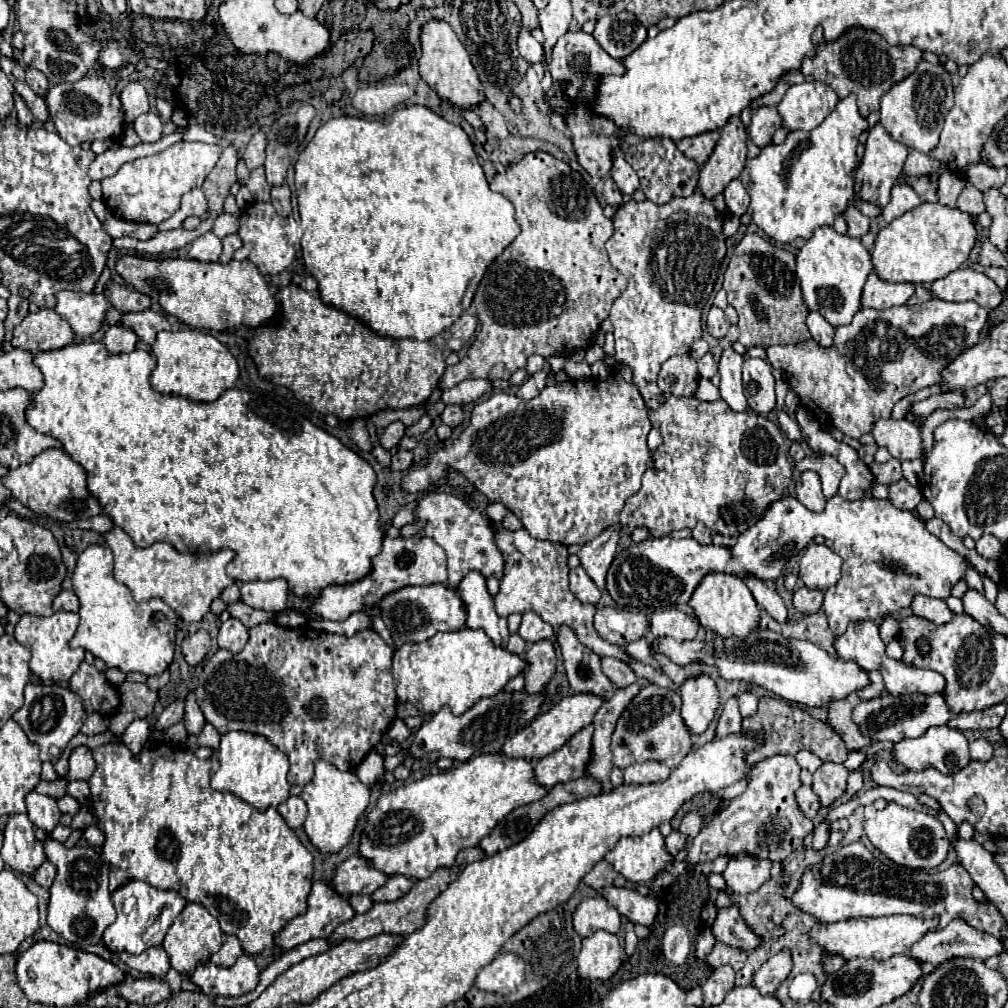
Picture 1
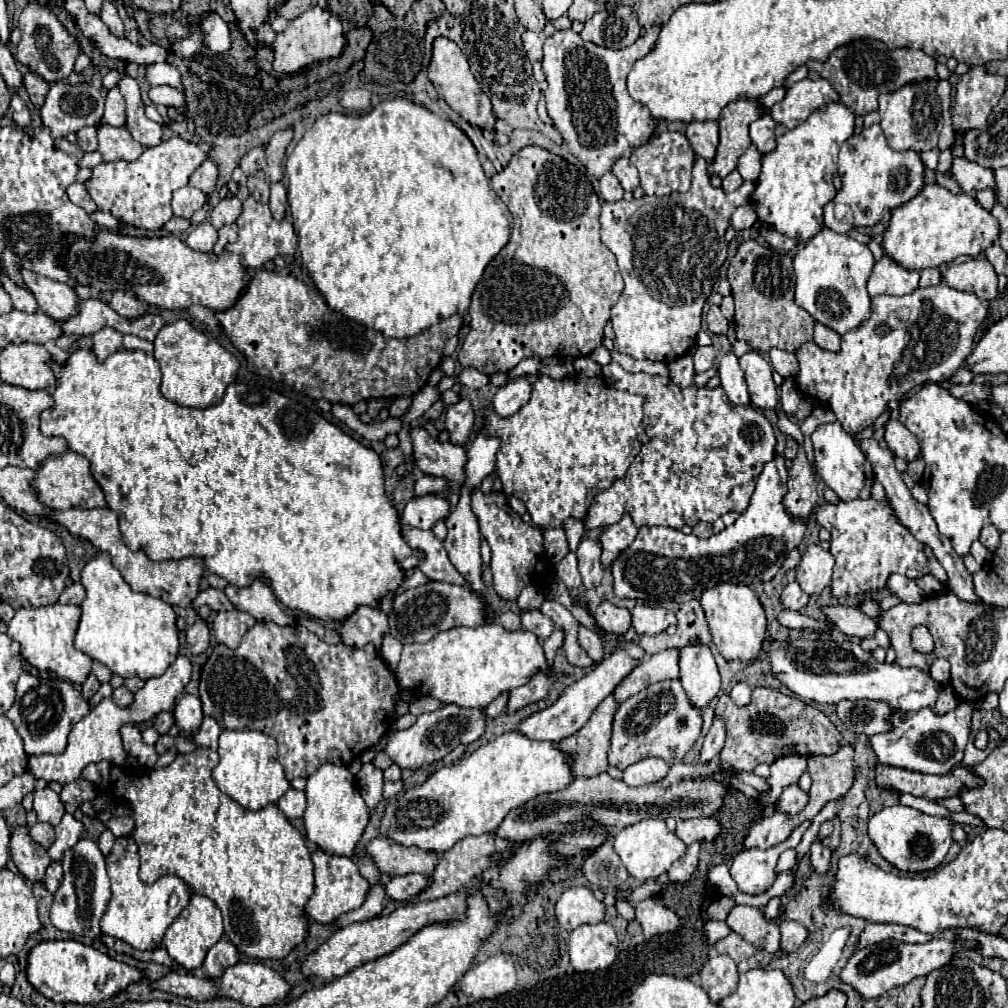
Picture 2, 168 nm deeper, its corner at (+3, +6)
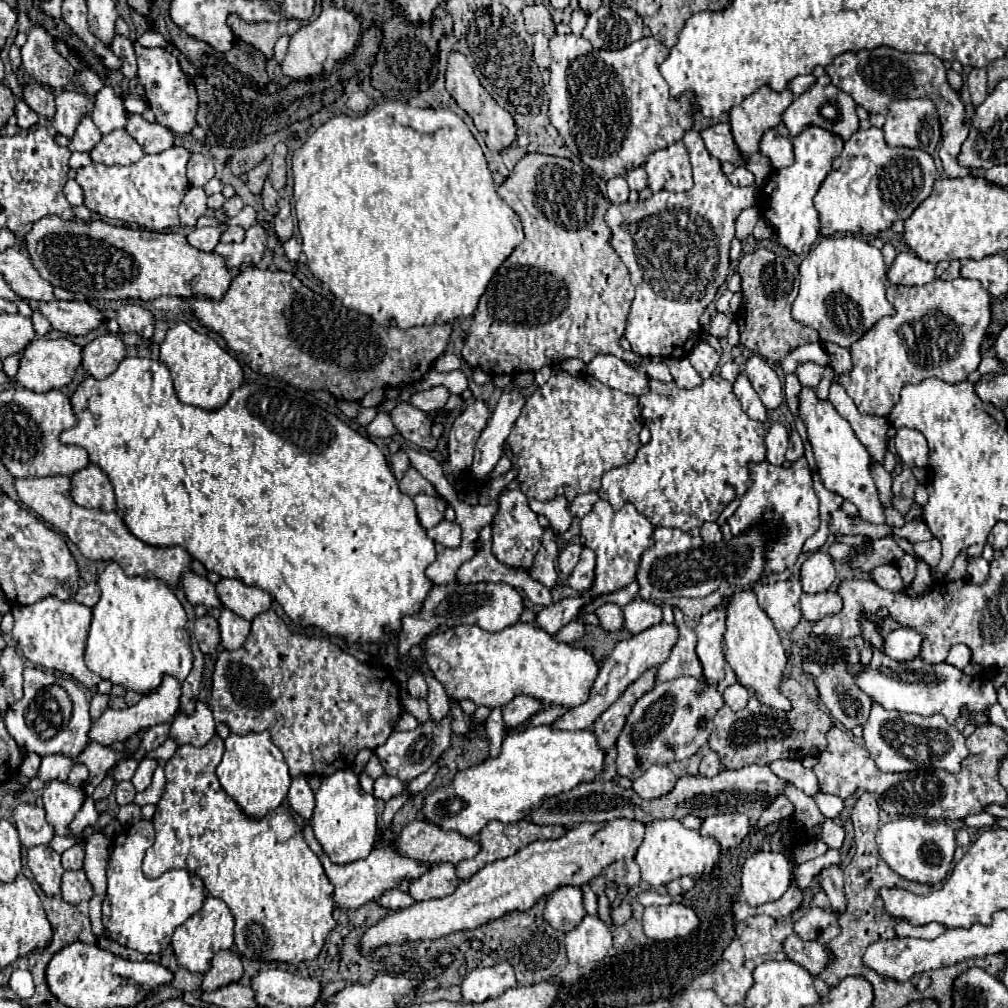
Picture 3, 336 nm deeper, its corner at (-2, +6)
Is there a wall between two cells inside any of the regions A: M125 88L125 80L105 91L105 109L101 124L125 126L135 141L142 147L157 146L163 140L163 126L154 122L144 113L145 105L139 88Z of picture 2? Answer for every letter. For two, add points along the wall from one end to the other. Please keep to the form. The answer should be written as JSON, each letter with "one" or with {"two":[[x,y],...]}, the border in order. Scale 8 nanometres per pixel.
{"A":{"two":[[117,85],[125,100],[125,125]]}}

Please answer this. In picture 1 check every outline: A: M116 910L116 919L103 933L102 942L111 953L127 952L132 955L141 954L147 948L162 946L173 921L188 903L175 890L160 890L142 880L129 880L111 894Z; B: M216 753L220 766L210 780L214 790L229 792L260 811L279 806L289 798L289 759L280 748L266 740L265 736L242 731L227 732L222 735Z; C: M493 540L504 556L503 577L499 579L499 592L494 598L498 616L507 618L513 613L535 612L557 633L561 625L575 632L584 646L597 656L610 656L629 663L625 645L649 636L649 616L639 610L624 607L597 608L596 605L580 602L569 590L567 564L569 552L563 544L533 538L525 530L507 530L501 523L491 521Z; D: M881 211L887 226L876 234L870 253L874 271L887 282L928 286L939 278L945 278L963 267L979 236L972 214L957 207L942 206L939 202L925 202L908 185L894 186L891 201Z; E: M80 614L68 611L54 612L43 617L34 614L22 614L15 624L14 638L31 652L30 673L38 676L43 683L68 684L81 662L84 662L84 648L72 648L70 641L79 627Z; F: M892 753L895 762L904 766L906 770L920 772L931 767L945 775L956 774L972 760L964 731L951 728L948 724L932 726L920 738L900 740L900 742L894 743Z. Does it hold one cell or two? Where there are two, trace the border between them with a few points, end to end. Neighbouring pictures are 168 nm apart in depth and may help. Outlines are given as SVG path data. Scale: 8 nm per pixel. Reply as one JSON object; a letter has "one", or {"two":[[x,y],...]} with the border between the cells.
{"A":"one","B":"one","C":{"two":[[598,608],[593,617],[594,629],[606,641],[623,647]]},"D":{"two":[[924,201],[895,217],[887,225]]},"E":"one","F":"one"}

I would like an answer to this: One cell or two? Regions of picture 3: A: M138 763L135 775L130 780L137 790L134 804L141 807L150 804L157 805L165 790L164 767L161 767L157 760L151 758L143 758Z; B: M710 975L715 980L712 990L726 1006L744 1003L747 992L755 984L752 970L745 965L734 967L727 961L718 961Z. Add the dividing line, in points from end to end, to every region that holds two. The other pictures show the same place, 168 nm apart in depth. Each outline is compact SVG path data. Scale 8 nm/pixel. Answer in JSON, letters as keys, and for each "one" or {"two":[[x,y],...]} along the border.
{"A":{"two":[[159,764],[152,774],[149,785],[143,791],[137,793]]},"B":"one"}

